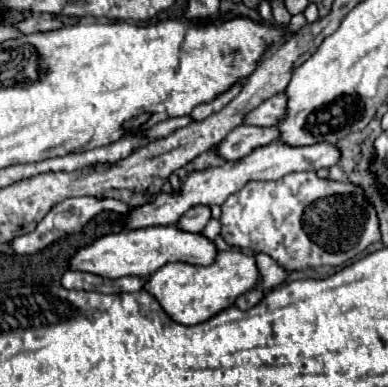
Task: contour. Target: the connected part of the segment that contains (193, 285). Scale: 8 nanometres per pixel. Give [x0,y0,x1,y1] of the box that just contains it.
[145,250,257,326]

